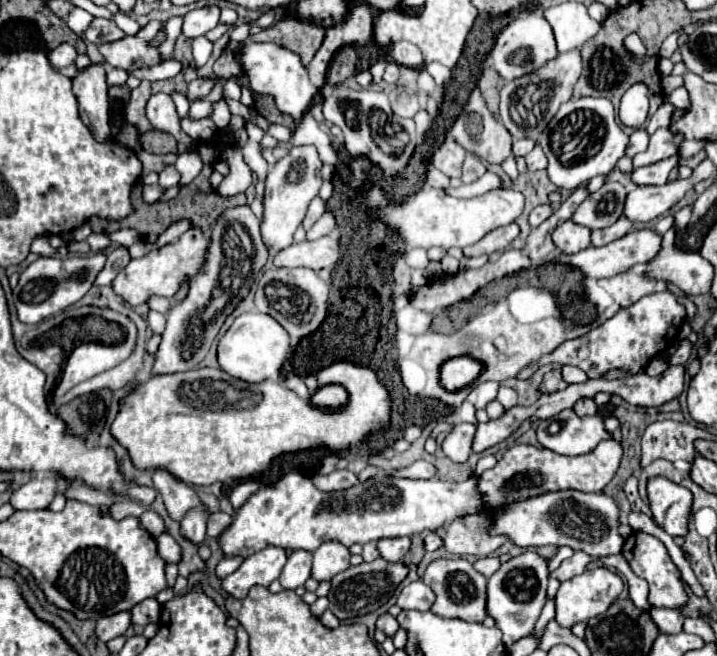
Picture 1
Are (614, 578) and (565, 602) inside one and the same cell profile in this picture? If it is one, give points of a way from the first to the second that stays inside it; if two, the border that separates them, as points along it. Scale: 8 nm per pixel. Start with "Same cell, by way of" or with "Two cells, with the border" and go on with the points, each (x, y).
Same cell, by way of (613, 578)

